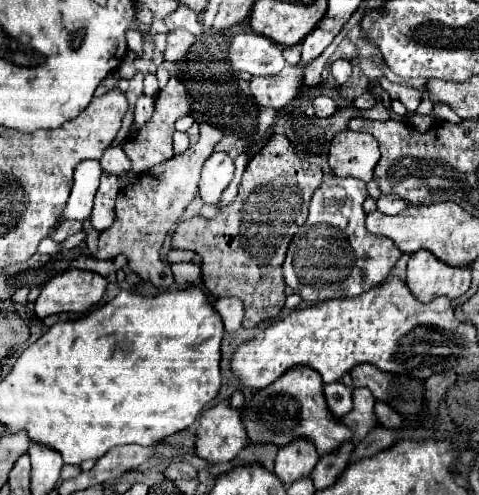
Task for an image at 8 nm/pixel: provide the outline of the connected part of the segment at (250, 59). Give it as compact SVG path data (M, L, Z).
M257 32L235 34L229 40L229 66L251 76L275 76L285 68L281 46Z

